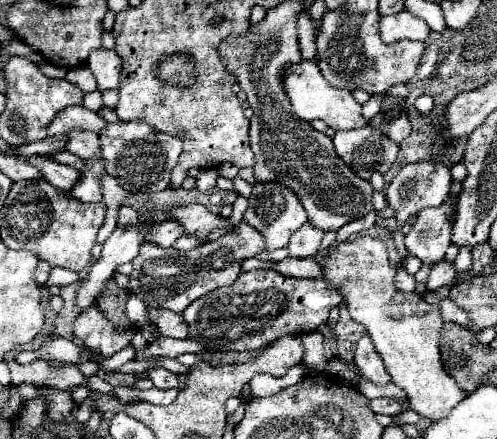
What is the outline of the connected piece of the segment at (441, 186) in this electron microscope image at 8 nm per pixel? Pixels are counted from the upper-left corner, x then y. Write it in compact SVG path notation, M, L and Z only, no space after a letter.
M418 162L418 164L406 164L392 182L384 188L388 206L394 210L394 216L400 224L406 224L410 216L416 216L422 208L428 206L440 206L446 196L450 194L450 166L444 164L430 164L430 162Z

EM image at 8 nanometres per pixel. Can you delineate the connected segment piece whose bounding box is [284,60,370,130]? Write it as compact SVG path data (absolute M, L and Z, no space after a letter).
M300 62L294 68L290 68L284 76L284 86L286 86L286 94L294 106L294 114L298 118L304 120L314 120L320 118L324 120L330 128L334 130L354 130L354 128L362 128L368 126L370 122L362 116L362 104L358 104L352 96L350 90L342 90L342 88L334 88L326 82L326 78L322 76L322 72L318 70L316 62Z

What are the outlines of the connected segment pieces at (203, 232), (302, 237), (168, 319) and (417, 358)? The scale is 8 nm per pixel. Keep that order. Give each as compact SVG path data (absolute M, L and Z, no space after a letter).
M200 204L176 206L176 208L172 208L172 218L184 226L186 234L198 234L204 242L208 240L210 230L224 226L224 220L220 216L208 212Z
M306 222L302 228L298 228L292 234L288 252L294 258L312 258L318 252L322 238L324 238L324 230L318 230L312 222Z
M148 308L148 318L152 324L156 324L156 330L160 336L170 336L170 338L188 338L188 324L184 322L182 314L170 312L170 310L156 310Z
M372 236L340 242L334 248L324 250L320 268L322 280L344 296L350 318L366 328L376 352L384 360L392 384L406 392L410 408L428 420L446 418L446 414L450 414L450 410L466 396L466 392L456 386L454 378L446 374L440 362L438 340L442 318L438 306L428 304L416 292L400 292L394 286L396 266L390 262L386 244Z

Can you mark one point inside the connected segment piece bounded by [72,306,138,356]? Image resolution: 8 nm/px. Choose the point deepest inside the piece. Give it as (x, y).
(90, 327)

